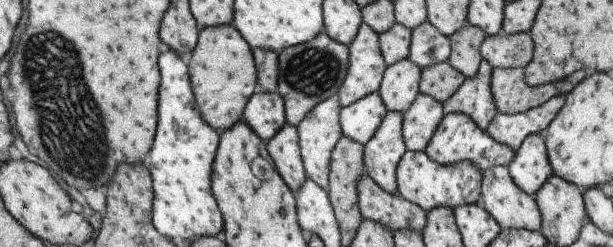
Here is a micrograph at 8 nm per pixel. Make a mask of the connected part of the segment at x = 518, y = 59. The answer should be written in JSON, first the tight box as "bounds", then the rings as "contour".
{"bounds":[480,31,534,68],"contour":[[[530,31],[515,34],[501,32],[486,36],[480,46],[480,53],[493,68],[524,68],[533,58],[534,40]]]}

